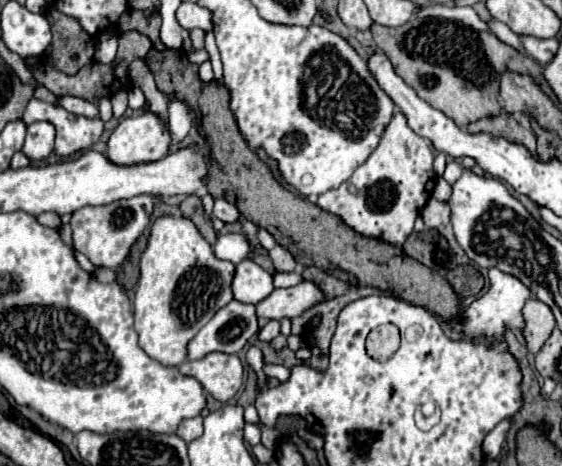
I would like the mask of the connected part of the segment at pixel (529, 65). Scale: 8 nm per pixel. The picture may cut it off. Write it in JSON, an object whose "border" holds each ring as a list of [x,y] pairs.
{"border":[[[411,18],[403,26],[389,28],[381,24],[371,24],[371,34],[375,44],[387,54],[391,60],[395,72],[423,98],[427,104],[433,108],[441,110],[447,114],[457,126],[465,126],[469,122],[475,122],[485,116],[495,116],[499,114],[499,104],[497,104],[497,94],[499,94],[499,76],[505,70],[515,70],[521,74],[529,74],[537,84],[545,82],[543,78],[543,66],[529,58],[527,54],[511,48],[509,44],[501,42],[495,34],[491,32],[479,32],[473,30],[461,22],[455,20],[445,20],[445,18]]]}

